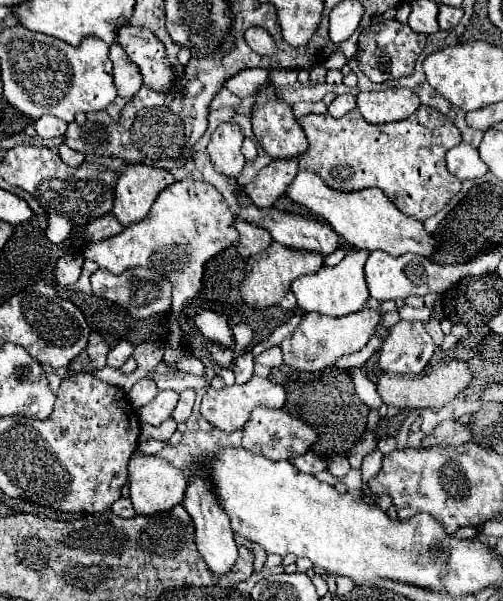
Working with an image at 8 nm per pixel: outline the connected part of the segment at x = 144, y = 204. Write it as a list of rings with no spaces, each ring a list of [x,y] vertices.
[[[144,164],[126,166],[114,186],[116,198],[112,214],[122,226],[140,222],[148,216],[158,194],[174,182],[176,178],[162,168],[150,168]]]

